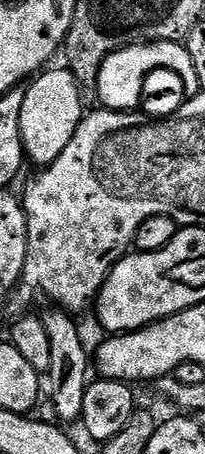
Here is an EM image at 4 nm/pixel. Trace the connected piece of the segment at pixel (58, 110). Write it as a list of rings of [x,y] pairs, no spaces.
[[[66,68],[51,69],[44,69],[23,90],[21,140],[23,141],[23,152],[26,161],[30,165],[32,162],[35,168],[51,166],[53,160],[57,160],[57,156],[61,156],[61,152],[65,152],[69,140],[73,140],[73,132],[77,132],[79,123],[85,117],[83,98],[79,95],[81,87],[71,75],[71,71]]]

